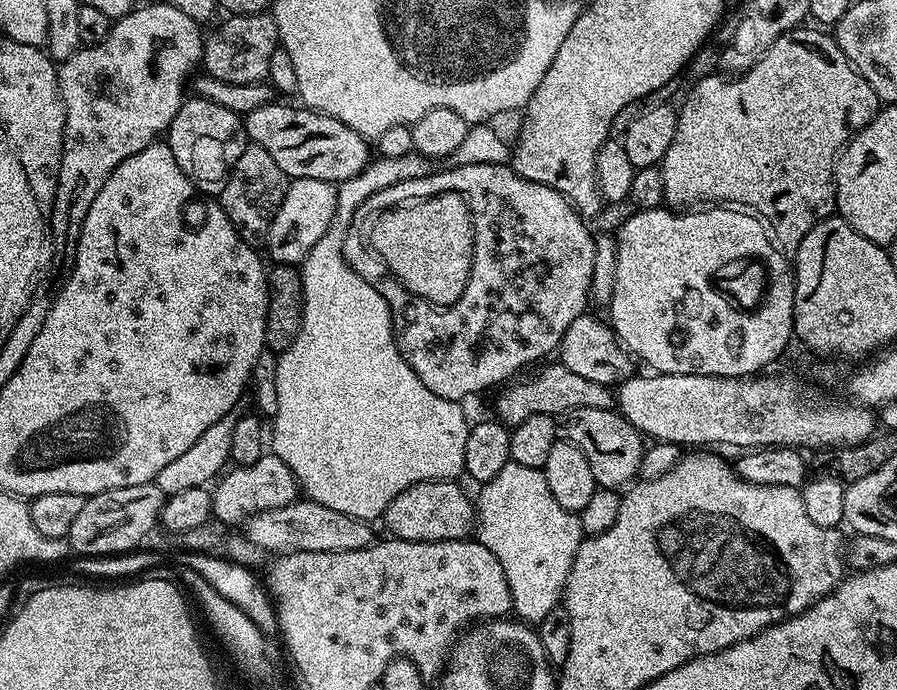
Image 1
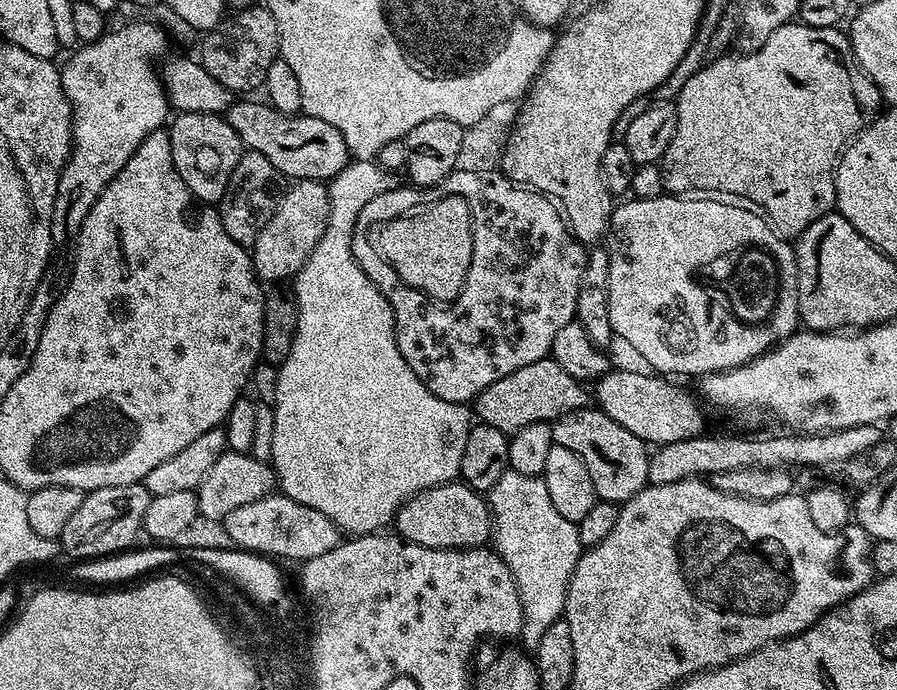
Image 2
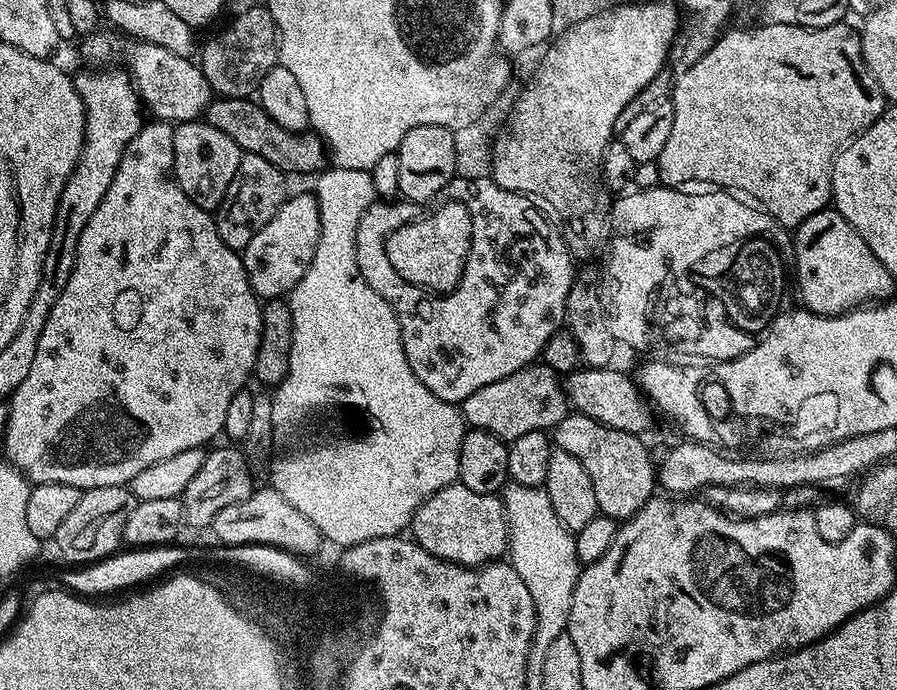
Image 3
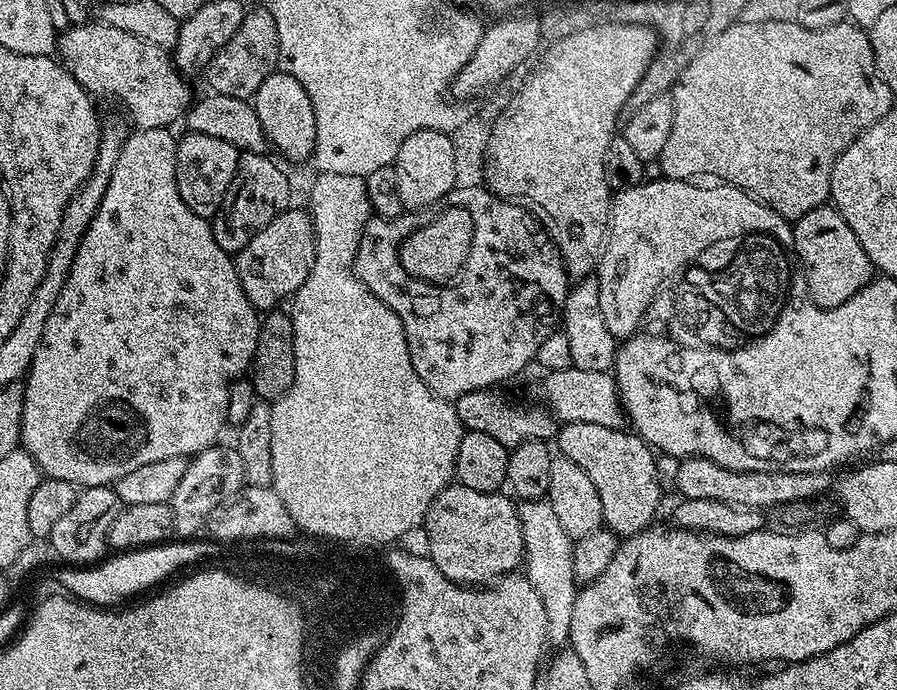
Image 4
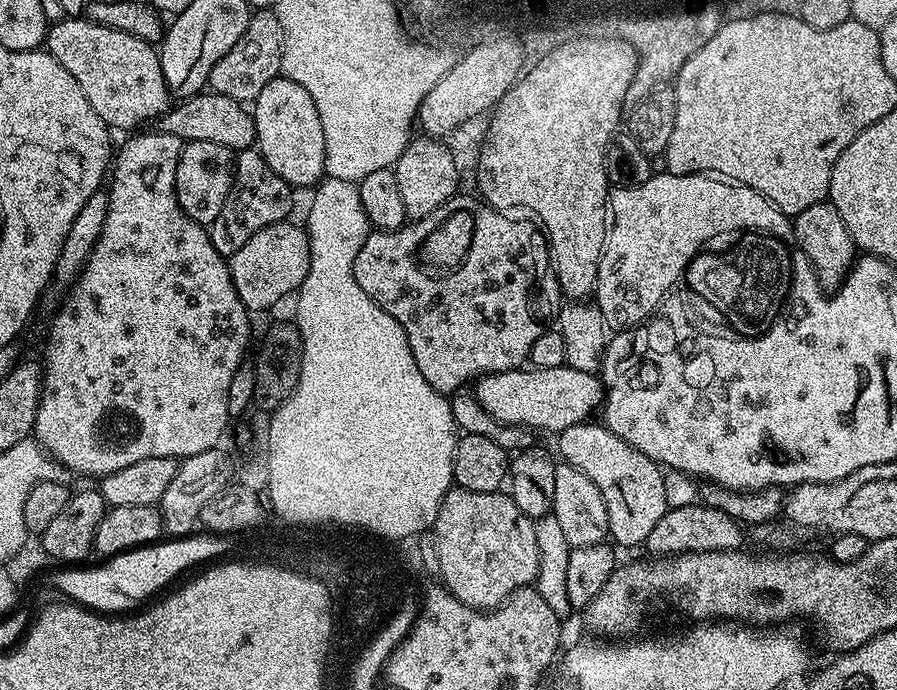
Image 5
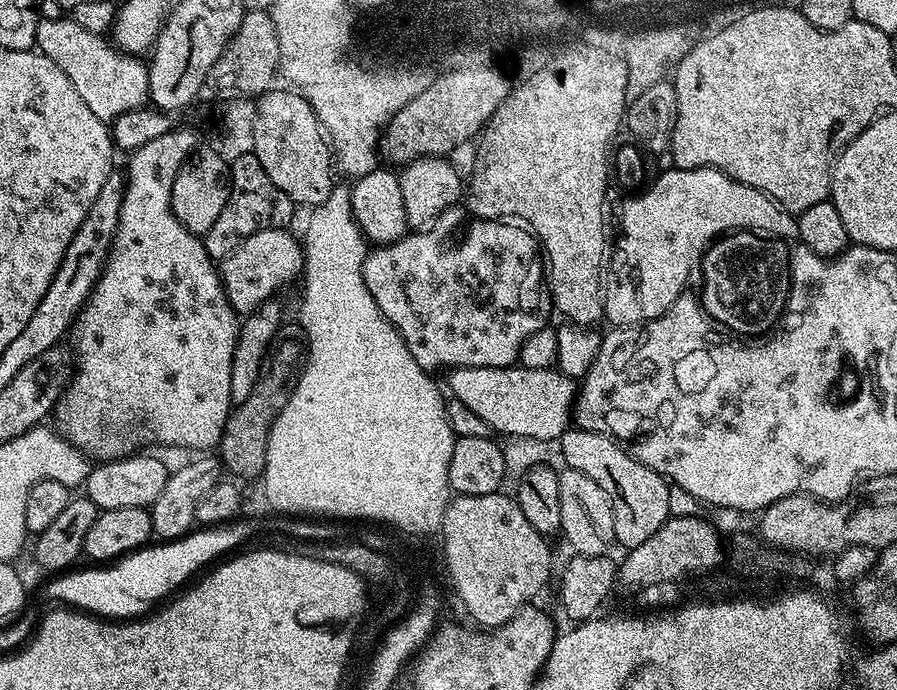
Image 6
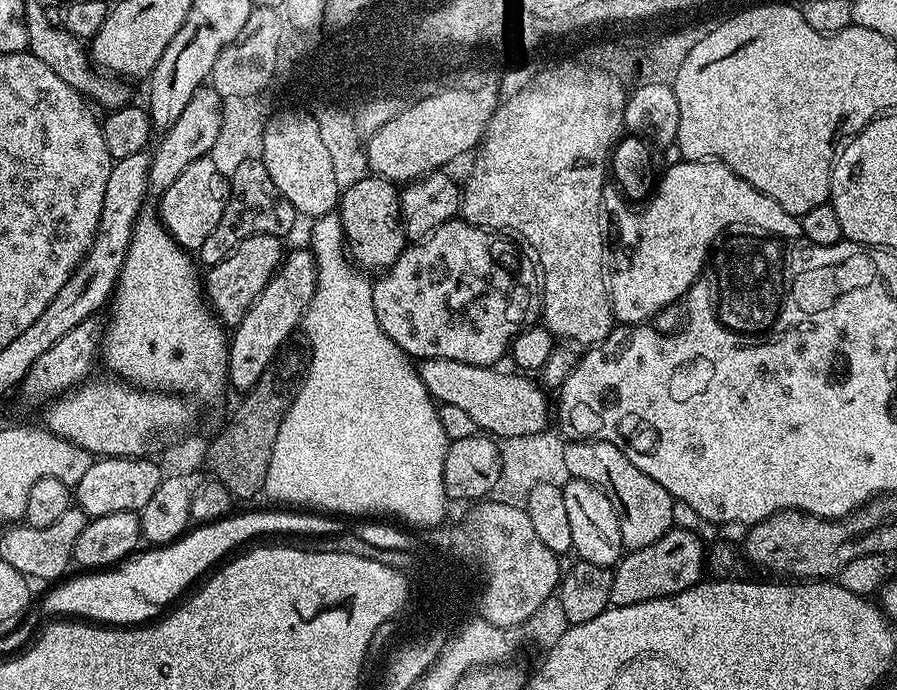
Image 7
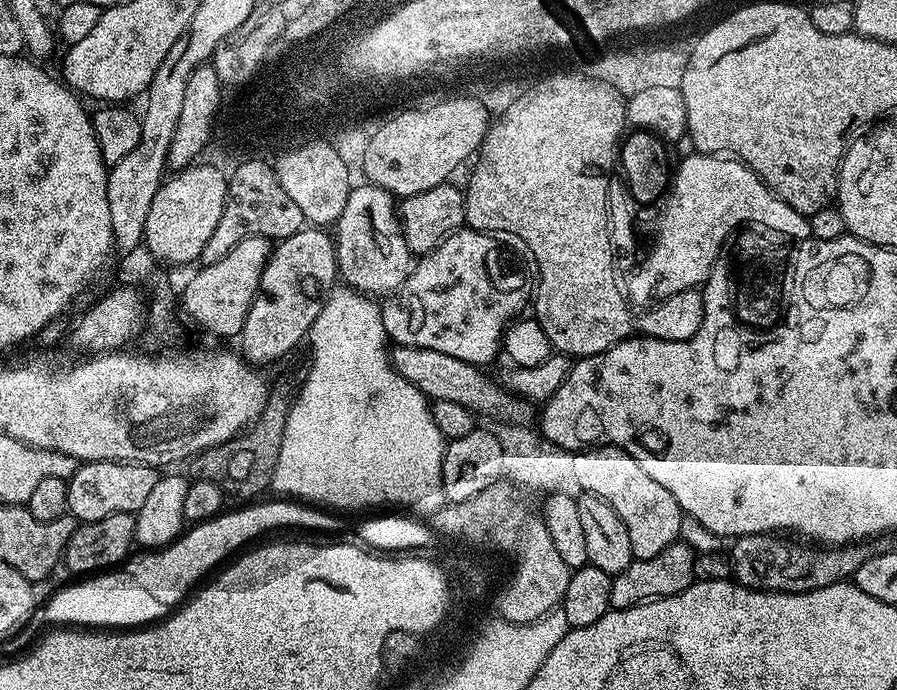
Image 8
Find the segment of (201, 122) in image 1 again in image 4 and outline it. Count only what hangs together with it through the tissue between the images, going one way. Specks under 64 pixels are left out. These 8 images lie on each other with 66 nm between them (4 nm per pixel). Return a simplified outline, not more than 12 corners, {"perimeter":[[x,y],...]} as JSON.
{"perimeter":[[197,132],[176,145],[176,185],[194,214],[215,217],[238,149]]}

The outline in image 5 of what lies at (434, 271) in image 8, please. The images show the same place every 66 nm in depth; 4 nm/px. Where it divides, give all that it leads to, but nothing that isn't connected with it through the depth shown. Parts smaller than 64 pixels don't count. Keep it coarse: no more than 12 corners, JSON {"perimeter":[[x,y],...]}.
{"perimeter":[[444,208],[369,231],[354,282],[441,394],[521,367],[557,319],[548,237],[498,208],[439,280]]}

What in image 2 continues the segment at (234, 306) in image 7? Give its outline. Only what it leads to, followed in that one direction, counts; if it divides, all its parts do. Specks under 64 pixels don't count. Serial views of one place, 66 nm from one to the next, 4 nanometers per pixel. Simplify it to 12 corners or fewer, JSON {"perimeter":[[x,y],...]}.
{"perimeter":[[298,180],[250,249],[261,281],[291,281],[330,218],[327,183]]}

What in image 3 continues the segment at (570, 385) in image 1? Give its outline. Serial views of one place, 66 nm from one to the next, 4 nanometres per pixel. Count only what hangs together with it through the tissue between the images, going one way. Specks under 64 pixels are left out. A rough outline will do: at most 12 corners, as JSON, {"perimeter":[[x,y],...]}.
{"perimeter":[[529,364],[458,407],[505,442],[570,415],[561,377]]}

